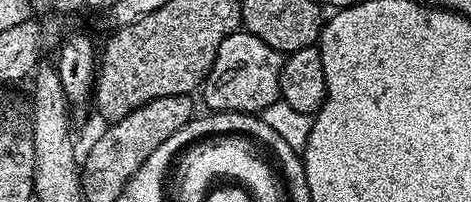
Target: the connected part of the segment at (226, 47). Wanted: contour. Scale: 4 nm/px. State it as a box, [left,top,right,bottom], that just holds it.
[199,29,285,115]

